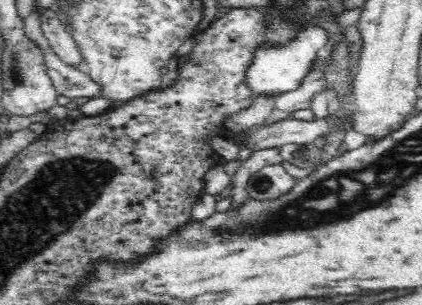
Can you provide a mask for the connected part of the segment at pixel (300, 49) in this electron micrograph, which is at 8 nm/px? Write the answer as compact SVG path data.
M310 24L306 29L300 31L299 37L287 44L287 48L281 50L280 47L276 47L276 49L262 49L262 51L256 52L255 59L247 71L253 93L279 93L294 90L304 75L304 65L308 65L309 59L317 53L317 50L326 45L327 39L326 30Z

